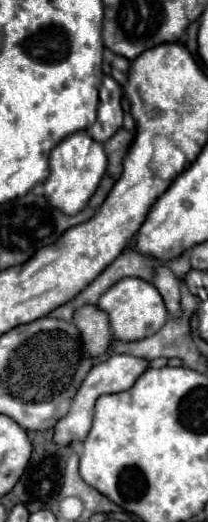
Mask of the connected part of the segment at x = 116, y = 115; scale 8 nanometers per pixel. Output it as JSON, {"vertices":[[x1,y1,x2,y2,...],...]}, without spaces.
{"vertices":[[107,76,103,80,103,88,109,92,109,102,105,106,99,106,97,122,87,130,87,134,97,142,109,140,123,126,123,110,121,110,121,104,119,104,121,86]]}

